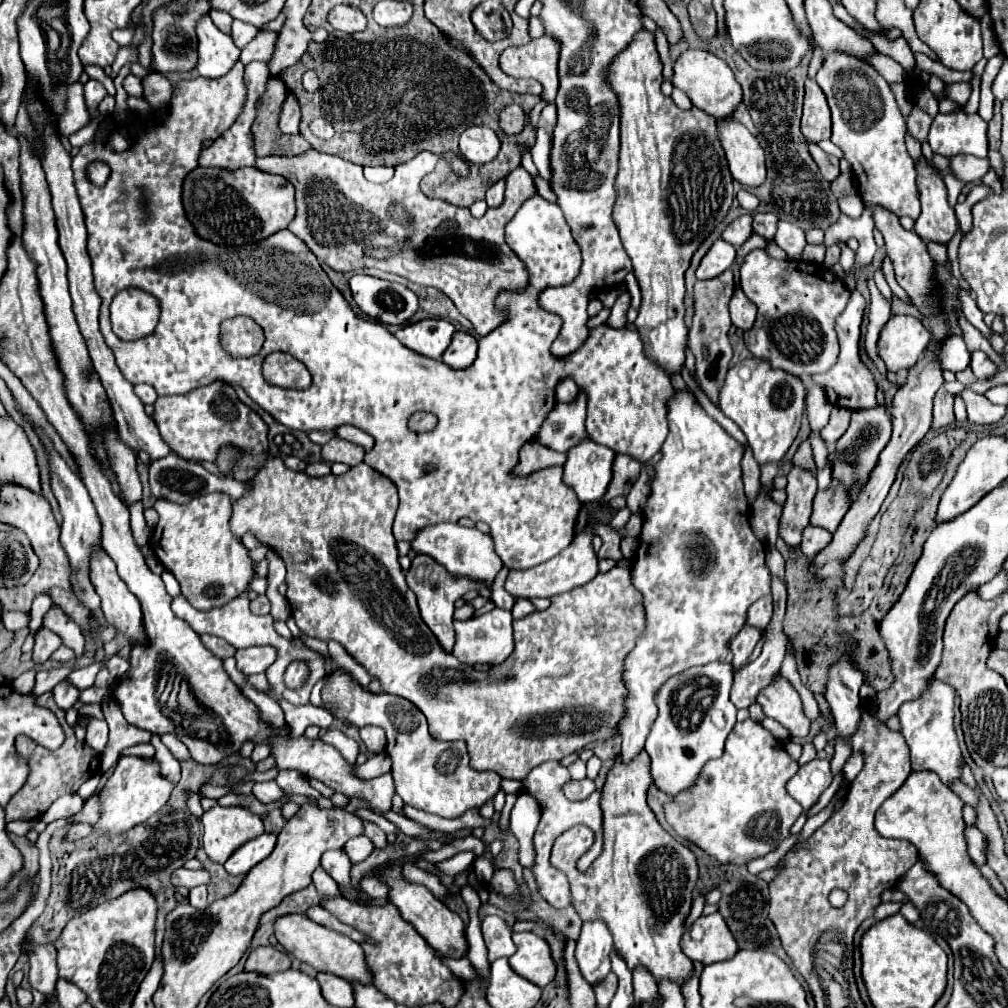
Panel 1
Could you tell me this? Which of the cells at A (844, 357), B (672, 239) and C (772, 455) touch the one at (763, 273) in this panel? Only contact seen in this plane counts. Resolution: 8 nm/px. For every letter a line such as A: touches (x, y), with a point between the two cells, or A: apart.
A: touches (836, 339)
B: apart
C: touches (779, 367)

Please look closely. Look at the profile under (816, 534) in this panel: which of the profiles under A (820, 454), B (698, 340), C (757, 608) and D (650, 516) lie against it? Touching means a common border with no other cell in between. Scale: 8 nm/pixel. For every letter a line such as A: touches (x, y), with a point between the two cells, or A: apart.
A: apart
B: apart
C: apart
D: apart

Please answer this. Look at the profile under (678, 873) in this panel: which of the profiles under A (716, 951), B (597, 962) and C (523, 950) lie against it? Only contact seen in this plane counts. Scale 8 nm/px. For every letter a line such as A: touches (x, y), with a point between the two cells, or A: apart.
A: touches (681, 949)
B: touches (606, 925)
C: apart

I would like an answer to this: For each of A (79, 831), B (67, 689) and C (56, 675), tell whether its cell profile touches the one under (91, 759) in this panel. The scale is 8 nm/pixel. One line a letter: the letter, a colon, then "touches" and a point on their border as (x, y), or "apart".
A: apart
B: touches (55, 702)
C: touches (43, 693)

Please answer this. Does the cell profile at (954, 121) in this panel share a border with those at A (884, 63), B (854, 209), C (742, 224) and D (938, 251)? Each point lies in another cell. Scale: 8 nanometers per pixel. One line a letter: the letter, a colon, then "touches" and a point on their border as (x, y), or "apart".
A: apart
B: apart
C: apart
D: apart

